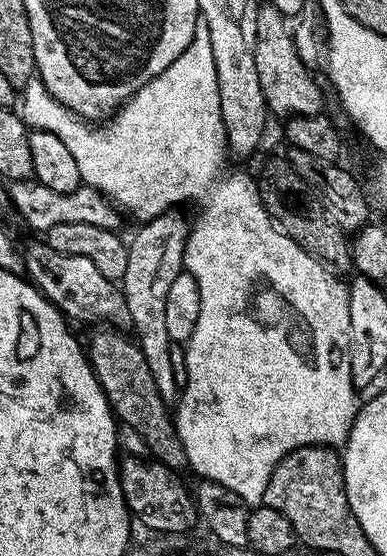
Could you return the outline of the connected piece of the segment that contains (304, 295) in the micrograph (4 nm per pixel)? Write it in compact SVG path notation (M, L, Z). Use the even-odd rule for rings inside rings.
M201 24L198 25L195 36L191 40L191 44L185 51L179 56L179 60L175 60L175 64L171 64L163 72L159 72L159 76L155 76L155 80L151 80L147 84L143 84L143 88L139 88L139 92L135 92L129 101L116 111L108 120L102 121L100 124L94 124L92 121L78 118L73 111L67 109L63 104L59 104L59 100L55 100L51 96L51 92L47 92L47 88L40 80L34 80L24 87L23 94L25 99L22 100L21 106L19 102L19 113L21 119L25 121L26 126L30 128L36 128L43 132L56 131L60 139L63 140L63 145L71 151L71 156L75 156L75 166L79 168L79 176L82 183L87 186L93 186L99 193L103 194L112 203L116 204L124 213L134 214L137 220L148 220L151 218L157 218L159 215L166 213L170 208L177 208L180 202L197 202L202 198L205 203L202 204L201 210L205 214L201 214L197 219L192 219L191 229L189 231L189 239L185 245L185 265L184 269L190 274L191 277L199 284L199 320L195 324L195 332L191 332L188 342L184 343L183 350L185 350L185 370L183 366L183 385L179 390L179 401L176 403L175 412L181 416L181 422L179 418L179 433L181 436L181 443L183 444L183 452L187 456L189 466L191 470L194 470L198 475L198 479L213 482L217 486L227 488L231 492L235 492L246 504L257 504L262 501L263 495L267 492L267 480L271 480L271 472L275 472L275 468L285 459L292 450L298 450L304 446L328 446L330 448L344 447L345 441L349 438L349 433L353 427L354 420L357 419L357 411L359 409L359 401L357 402L358 391L353 384L353 377L351 376L351 364L349 363L349 325L351 324L351 312L349 311L349 287L343 281L340 282L336 278L338 275L334 273L330 267L326 266L324 262L320 262L318 258L312 258L303 248L299 248L299 244L295 244L295 240L291 240L281 230L280 226L274 222L273 217L269 215L269 210L264 204L261 203L261 193L257 191L256 181L251 180L245 174L229 174L226 178L217 179L221 174L221 165L224 164L225 158L227 159L227 143L225 140L225 125L223 124L223 116L221 115L221 109L219 108L219 84L217 83L217 77L215 76L215 56L211 56L211 36L207 32L207 28Z

